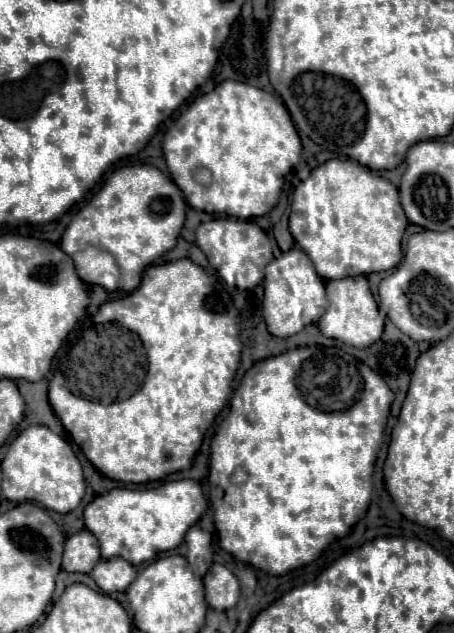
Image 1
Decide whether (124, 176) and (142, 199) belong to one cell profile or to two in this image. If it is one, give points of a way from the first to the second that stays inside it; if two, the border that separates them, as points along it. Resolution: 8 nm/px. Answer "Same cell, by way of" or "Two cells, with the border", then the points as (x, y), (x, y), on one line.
Same cell, by way of (135, 185)

